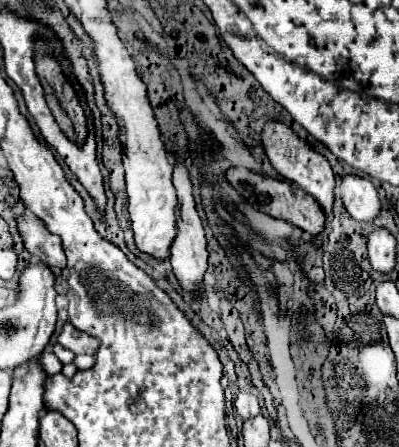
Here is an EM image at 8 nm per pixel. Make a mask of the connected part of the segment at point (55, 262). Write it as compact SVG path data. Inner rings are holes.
M25 214L17 216L17 230L29 254L51 266L51 270L59 276L59 270L65 268L65 254L59 236L47 232L43 220Z

